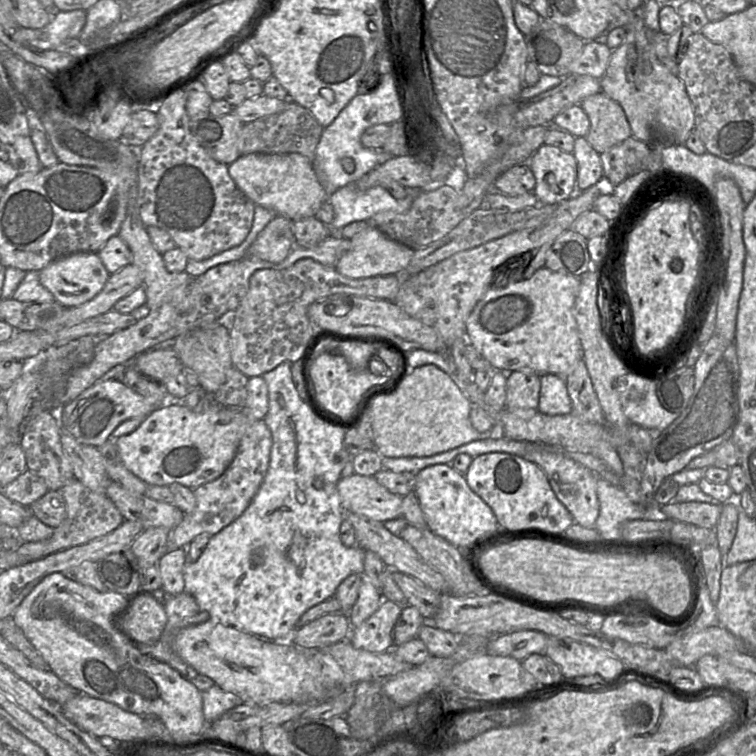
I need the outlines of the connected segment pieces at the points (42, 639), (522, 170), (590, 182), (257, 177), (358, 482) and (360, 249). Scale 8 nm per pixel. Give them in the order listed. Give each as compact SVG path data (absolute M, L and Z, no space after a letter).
M62 573L43 578L24 598L11 617L26 639L62 681L93 698L113 703L137 715L156 715L177 741L193 740L202 732L205 718L202 692L168 664L139 650L111 624L111 615L124 606L126 596L116 592L99 592L69 580Z
M521 163L503 172L494 181L493 189L507 196L518 196L533 193L535 183L535 176L528 163Z
M576 137L573 155L577 161L577 190L584 191L602 180L603 168L600 154L585 137Z
M298 153L242 155L228 166L228 172L237 187L255 204L268 208L288 218L299 221L315 217L324 202L329 202L326 191L321 186L312 162Z
M354 473L337 483L341 504L346 513L355 513L384 523L402 517L403 497L391 493L374 476Z
M374 227L366 228L350 239L350 248L343 253L335 269L341 275L352 279L402 273L408 266L415 250L398 243Z

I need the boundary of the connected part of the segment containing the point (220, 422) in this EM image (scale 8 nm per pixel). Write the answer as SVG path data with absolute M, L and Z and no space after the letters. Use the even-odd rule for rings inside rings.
M262 376L248 379L247 392L246 403L243 407L226 407L214 403L202 412L195 412L177 403L161 405L143 420L136 431L115 440L123 464L147 486L168 487L173 483L179 483L193 490L217 479L234 459L247 427L256 420L264 419L268 412L268 386Z

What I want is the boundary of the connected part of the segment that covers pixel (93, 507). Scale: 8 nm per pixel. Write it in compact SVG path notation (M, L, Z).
M75 478L63 486L60 491L66 502L65 519L57 528L53 528L54 532L50 538L38 542L22 543L13 551L22 557L22 562L38 560L54 552L88 543L112 532L124 522L116 505L106 494L90 490Z

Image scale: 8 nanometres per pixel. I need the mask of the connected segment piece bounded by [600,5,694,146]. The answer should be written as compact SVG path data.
M643 5L634 10L635 13L640 16L636 18L635 21L625 27L626 29L626 38L624 42L615 50L612 50L611 57L609 59L606 71L602 78L600 79L601 91L605 93L609 98L616 101L624 110L626 118L631 128L632 136L636 139L650 145L650 146L672 146L672 145L681 145L684 144L690 134L694 129L694 110L690 98L686 92L684 83L678 78L677 75L673 75L657 58L653 49L647 42L644 33L644 20L643 20Z

